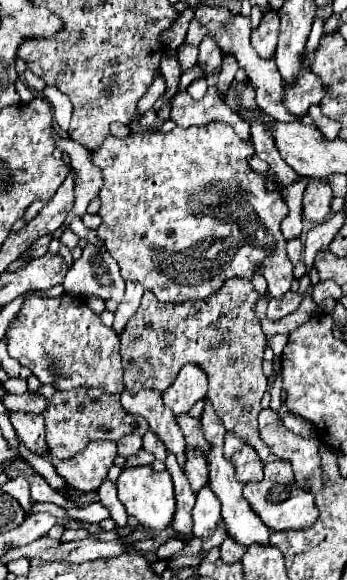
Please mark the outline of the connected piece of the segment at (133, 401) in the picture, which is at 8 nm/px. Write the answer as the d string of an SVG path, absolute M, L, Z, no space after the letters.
M141 390L139 394L131 396L129 392L121 394L121 404L129 414L143 416L149 422L149 428L159 436L169 452L175 454L179 466L185 466L185 440L183 432L177 426L177 420L169 408L163 406L161 394L153 390Z

